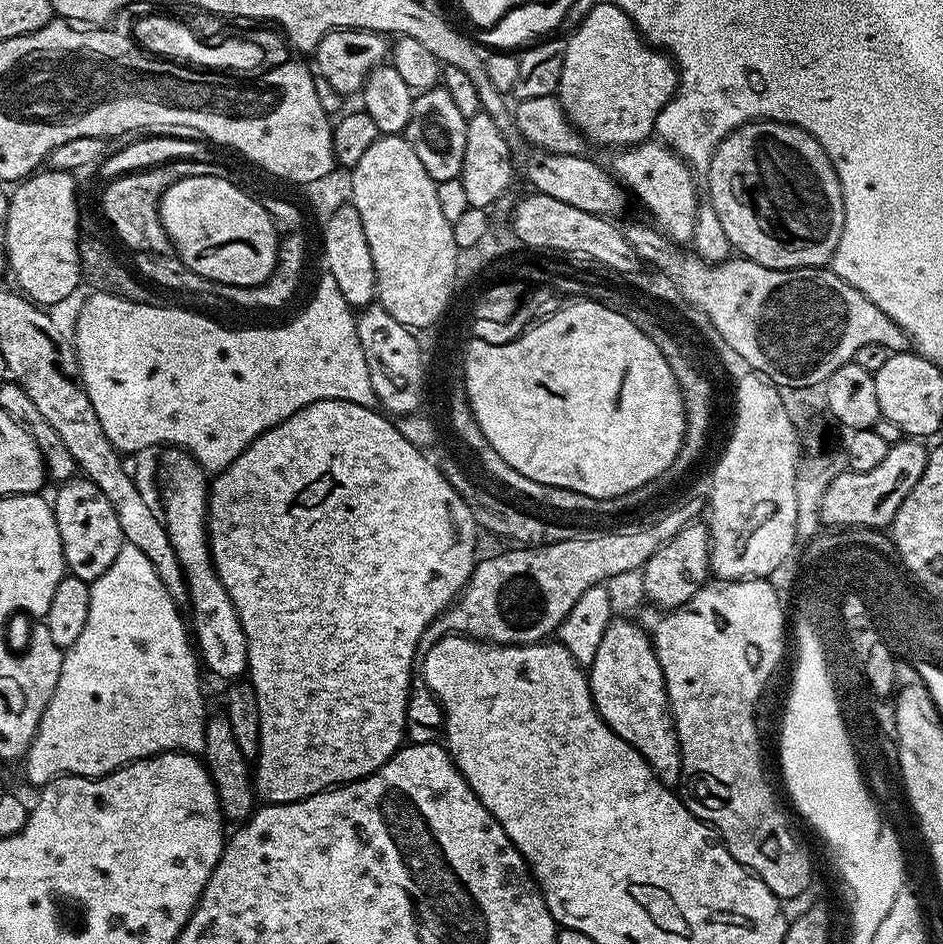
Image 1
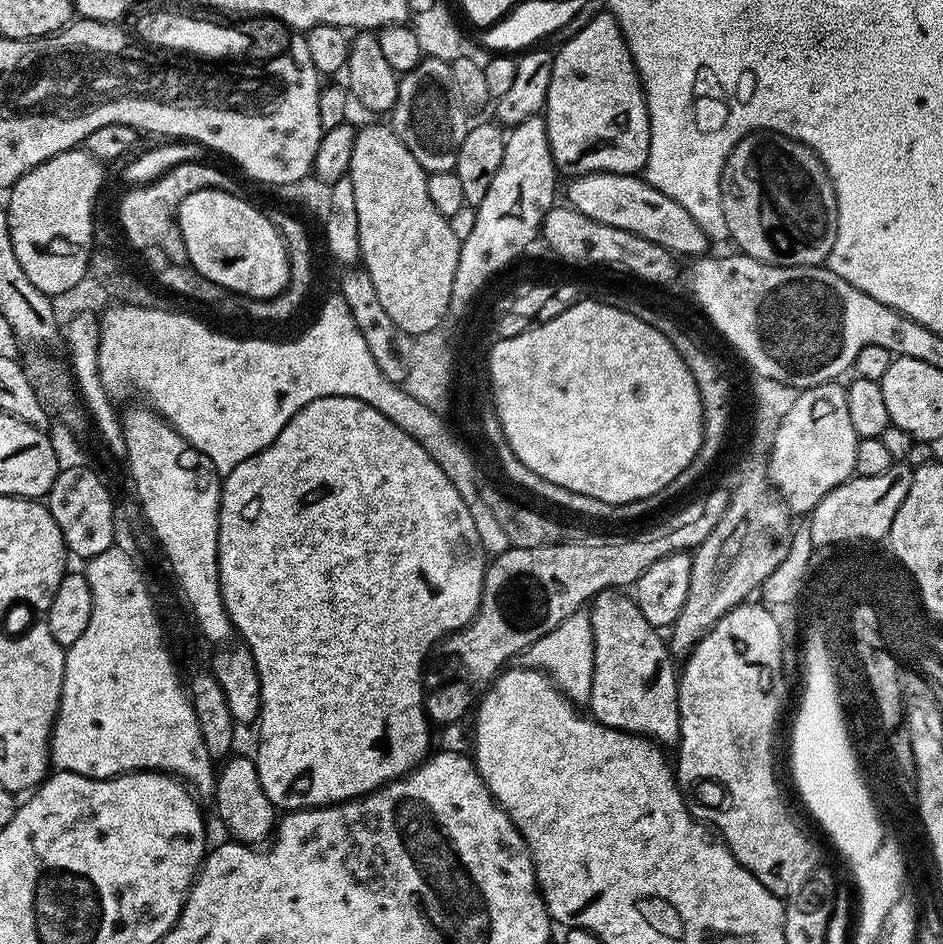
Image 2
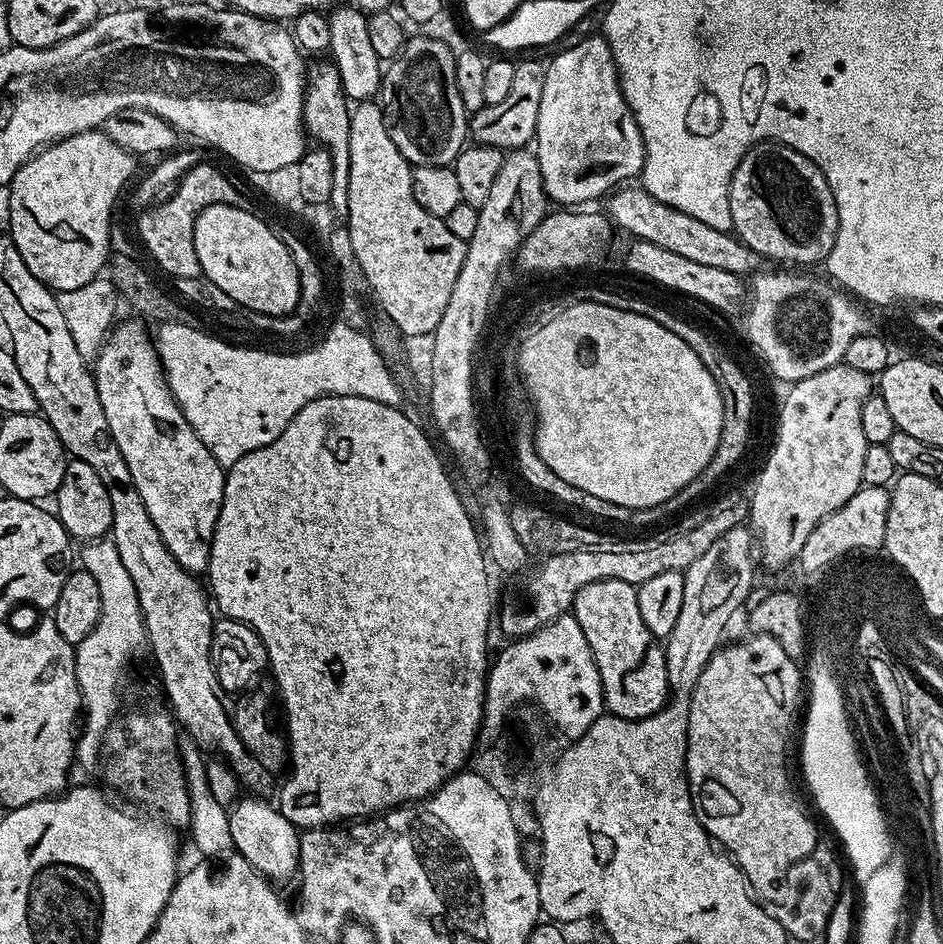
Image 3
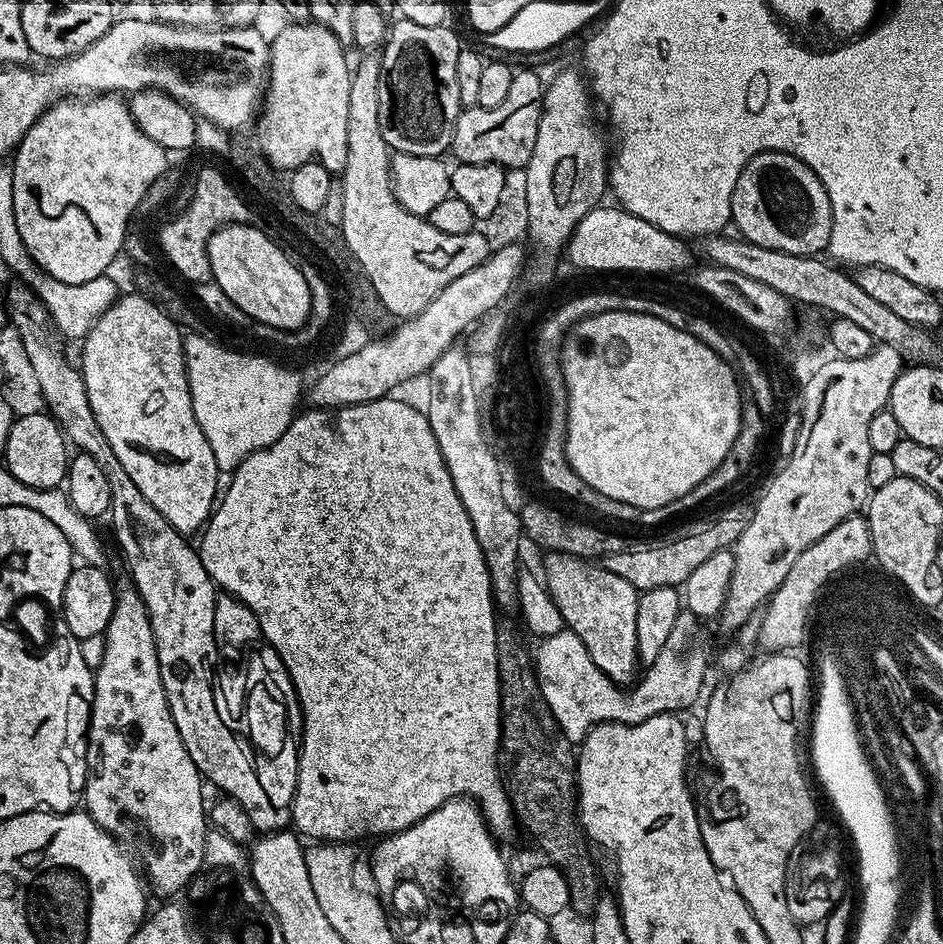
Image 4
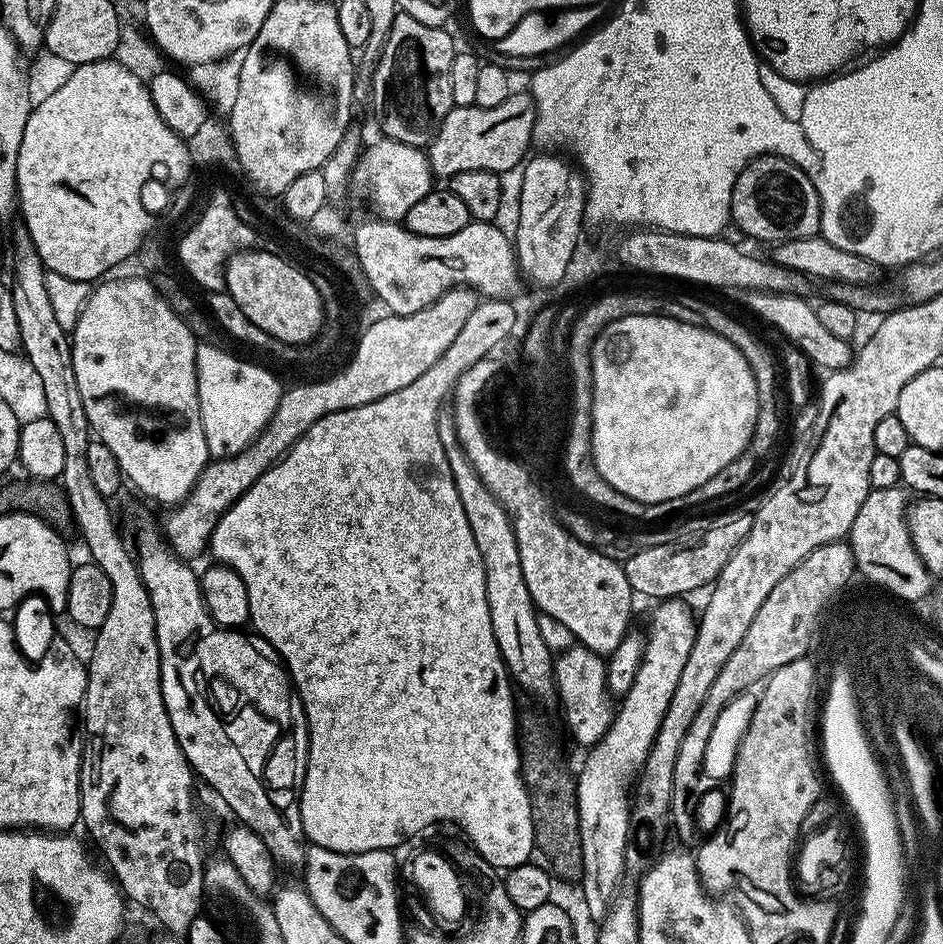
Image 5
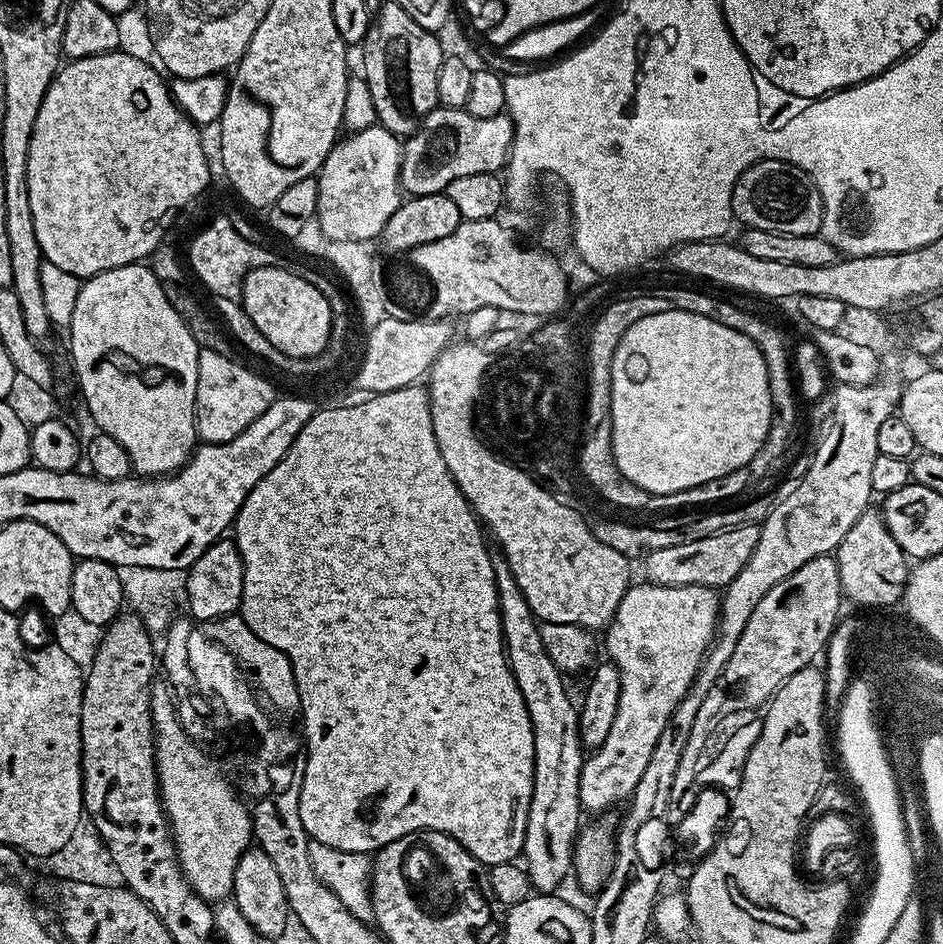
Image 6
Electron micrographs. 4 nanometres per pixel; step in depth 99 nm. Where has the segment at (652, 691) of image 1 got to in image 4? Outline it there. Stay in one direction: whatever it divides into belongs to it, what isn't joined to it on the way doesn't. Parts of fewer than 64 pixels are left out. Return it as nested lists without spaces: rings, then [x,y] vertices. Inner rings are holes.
[[[549,551],[544,557],[543,583],[554,598],[558,610],[562,614],[566,628],[572,631],[586,644],[596,666],[619,686],[628,686],[637,679],[638,657],[636,654],[636,623],[638,622],[638,602],[640,597],[634,586],[618,574],[610,574],[599,563],[591,559],[581,559],[579,556],[568,556],[564,552]]]

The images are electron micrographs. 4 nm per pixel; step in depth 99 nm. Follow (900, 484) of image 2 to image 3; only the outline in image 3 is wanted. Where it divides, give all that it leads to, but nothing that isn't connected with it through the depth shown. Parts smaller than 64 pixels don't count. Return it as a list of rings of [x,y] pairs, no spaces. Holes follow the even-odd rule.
[[[862,486],[834,514],[822,518],[818,526],[806,538],[806,546],[802,546],[798,557],[798,565],[804,572],[815,574],[824,571],[830,562],[835,562],[857,550],[868,550],[886,534],[886,514],[888,513],[888,488],[869,488]]]

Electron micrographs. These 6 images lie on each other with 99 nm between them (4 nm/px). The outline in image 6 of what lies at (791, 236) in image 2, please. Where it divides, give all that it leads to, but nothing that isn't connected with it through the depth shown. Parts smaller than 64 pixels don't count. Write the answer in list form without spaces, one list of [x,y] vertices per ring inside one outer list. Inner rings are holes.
[[[760,160],[738,177],[732,191],[732,215],[741,225],[786,234],[817,235],[824,207],[807,175],[783,160]]]

